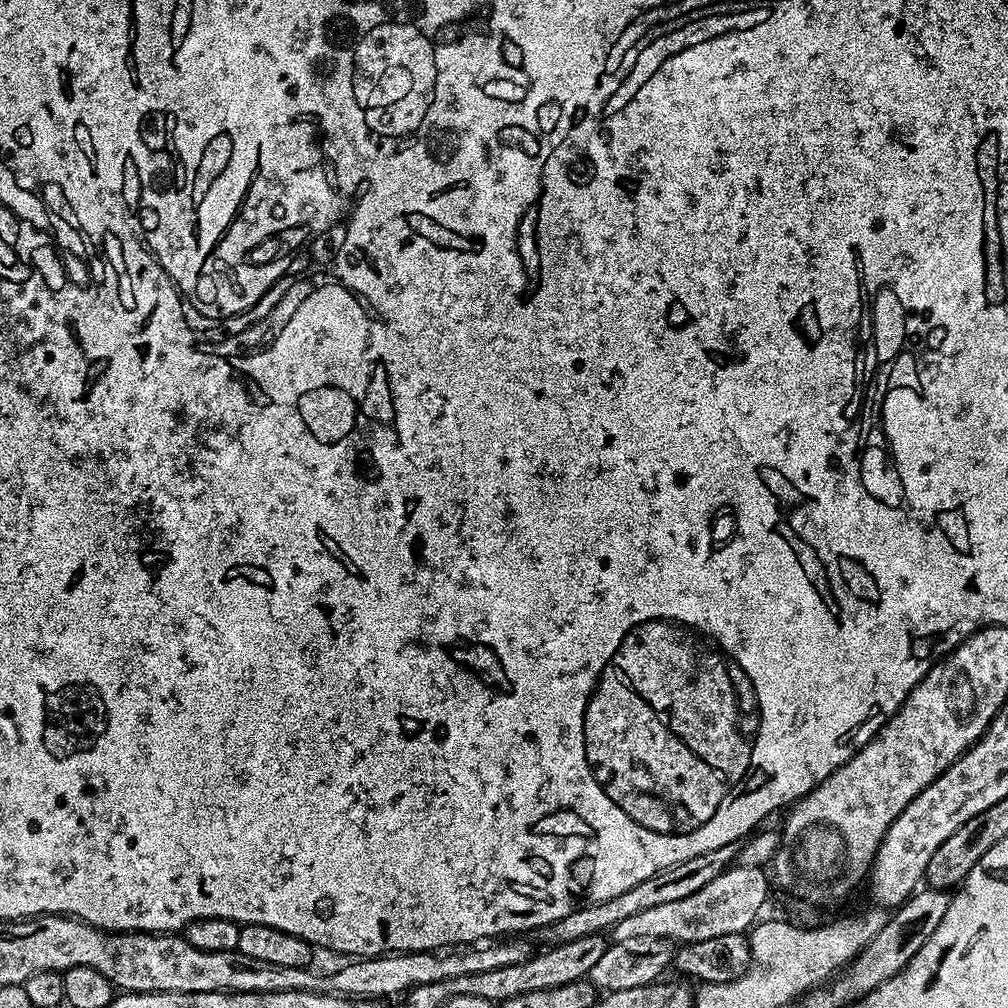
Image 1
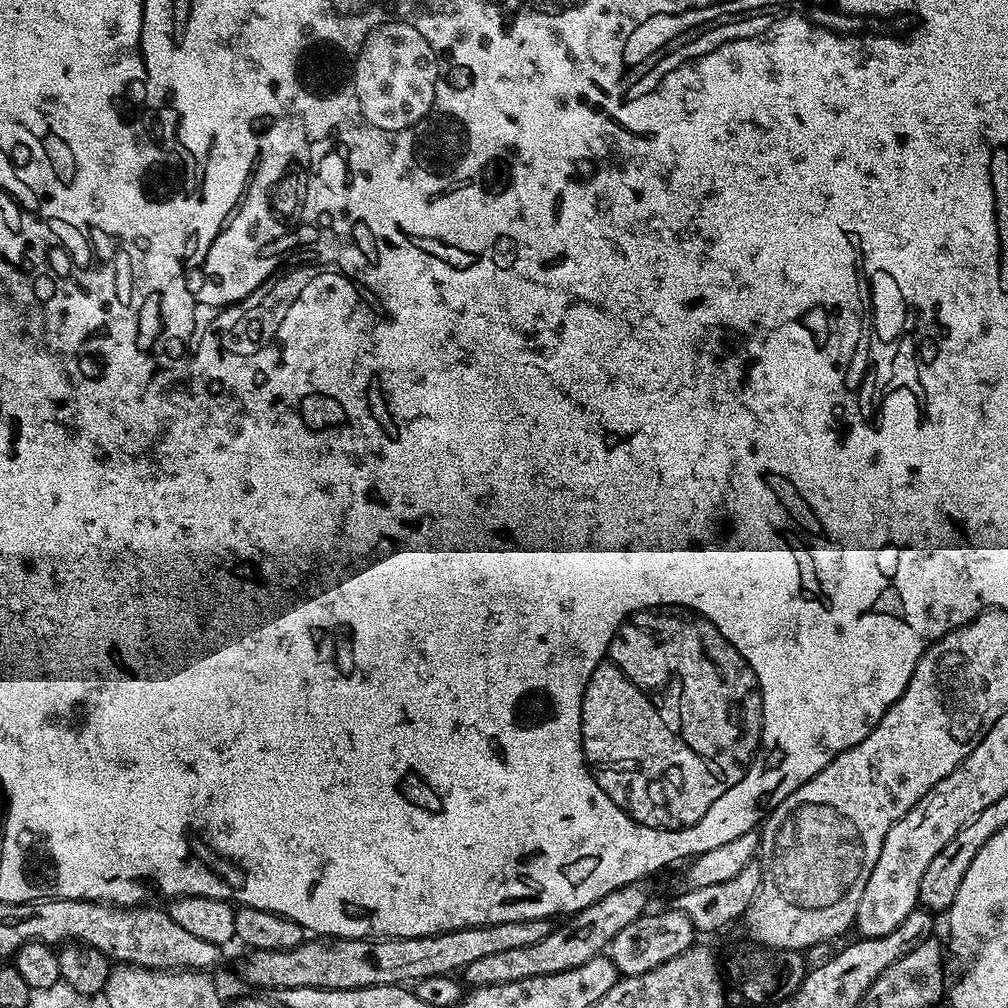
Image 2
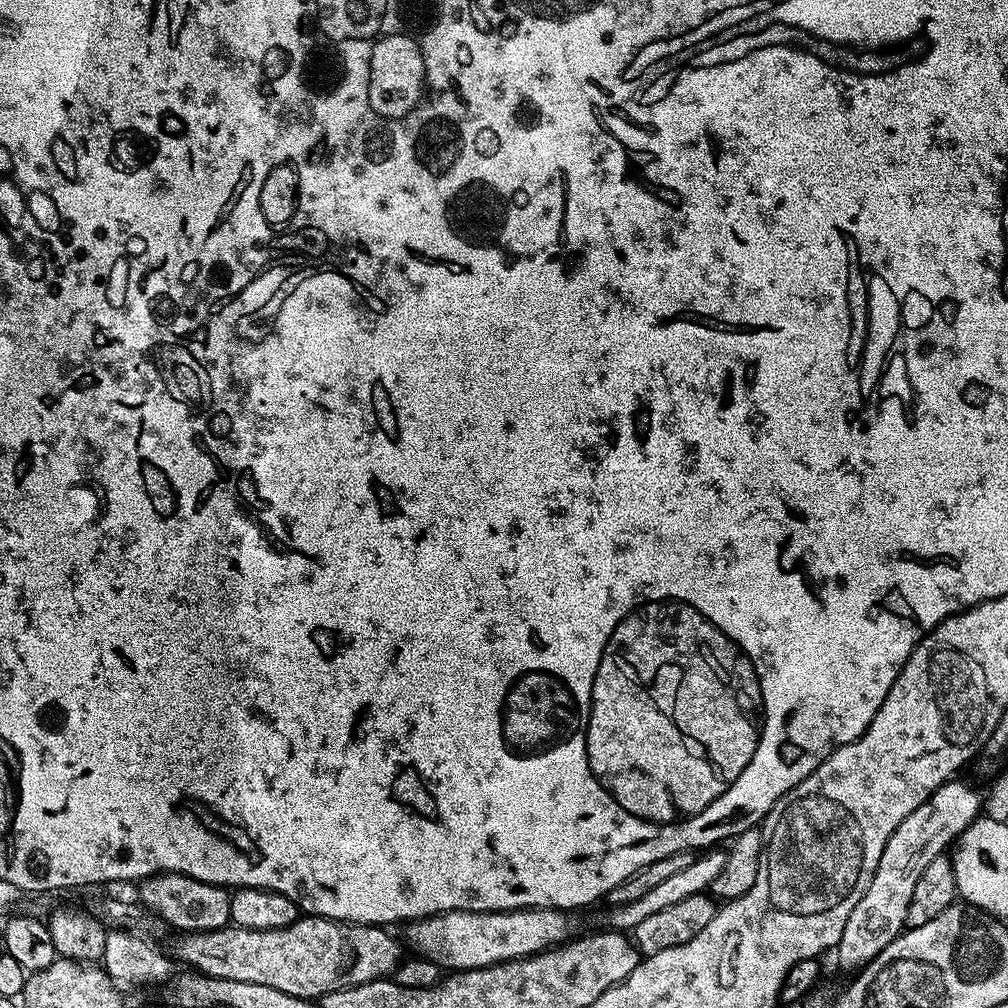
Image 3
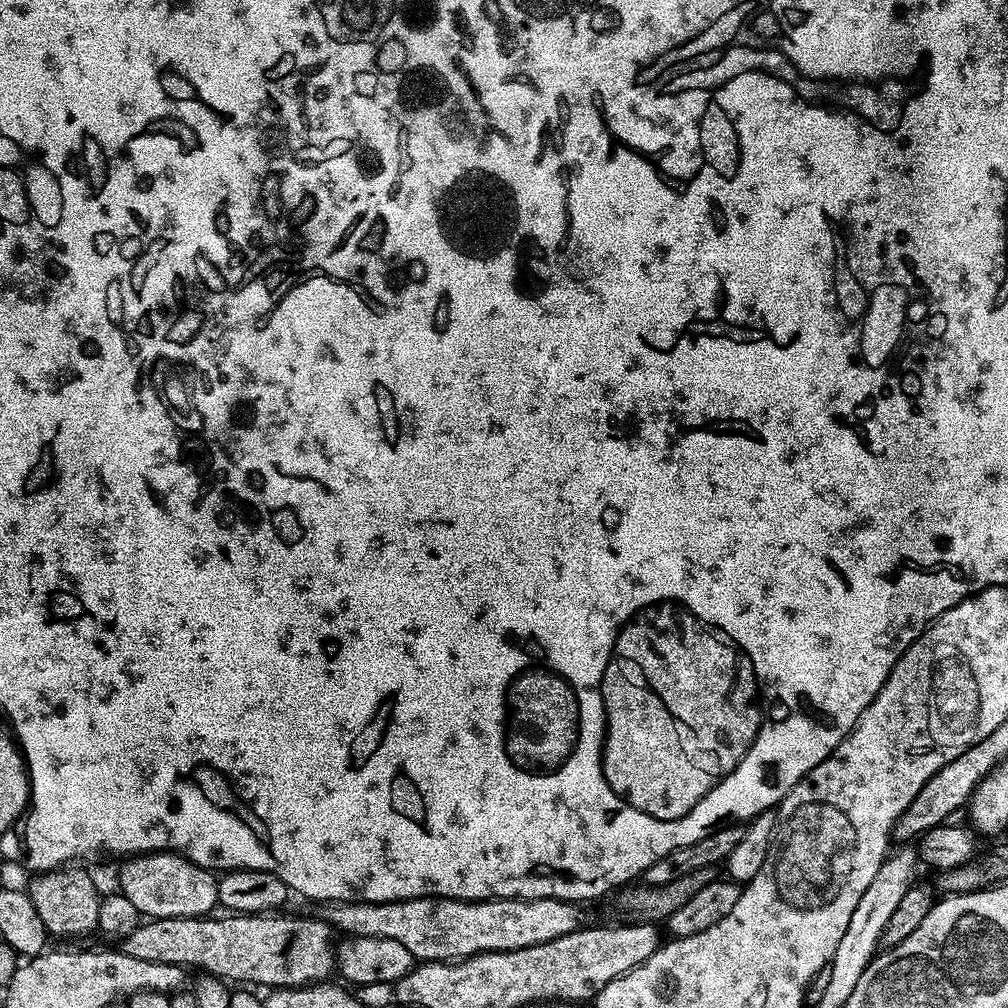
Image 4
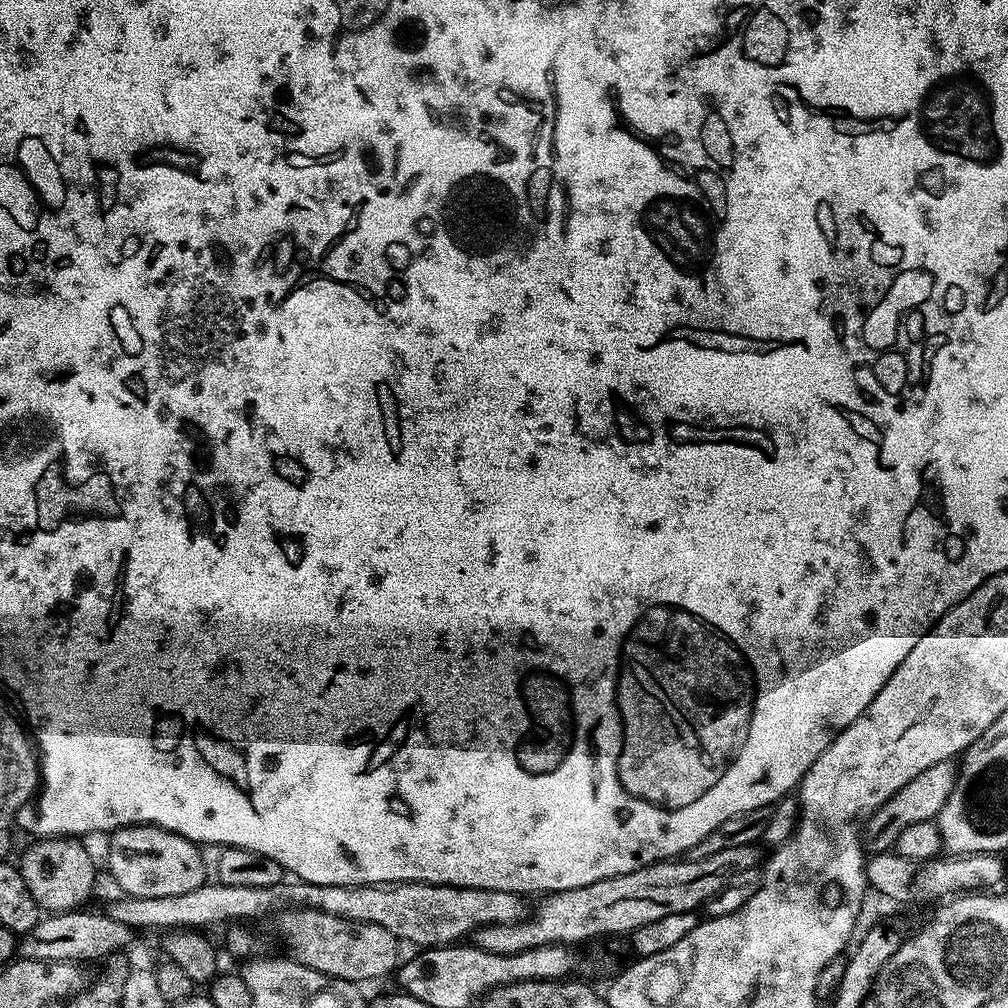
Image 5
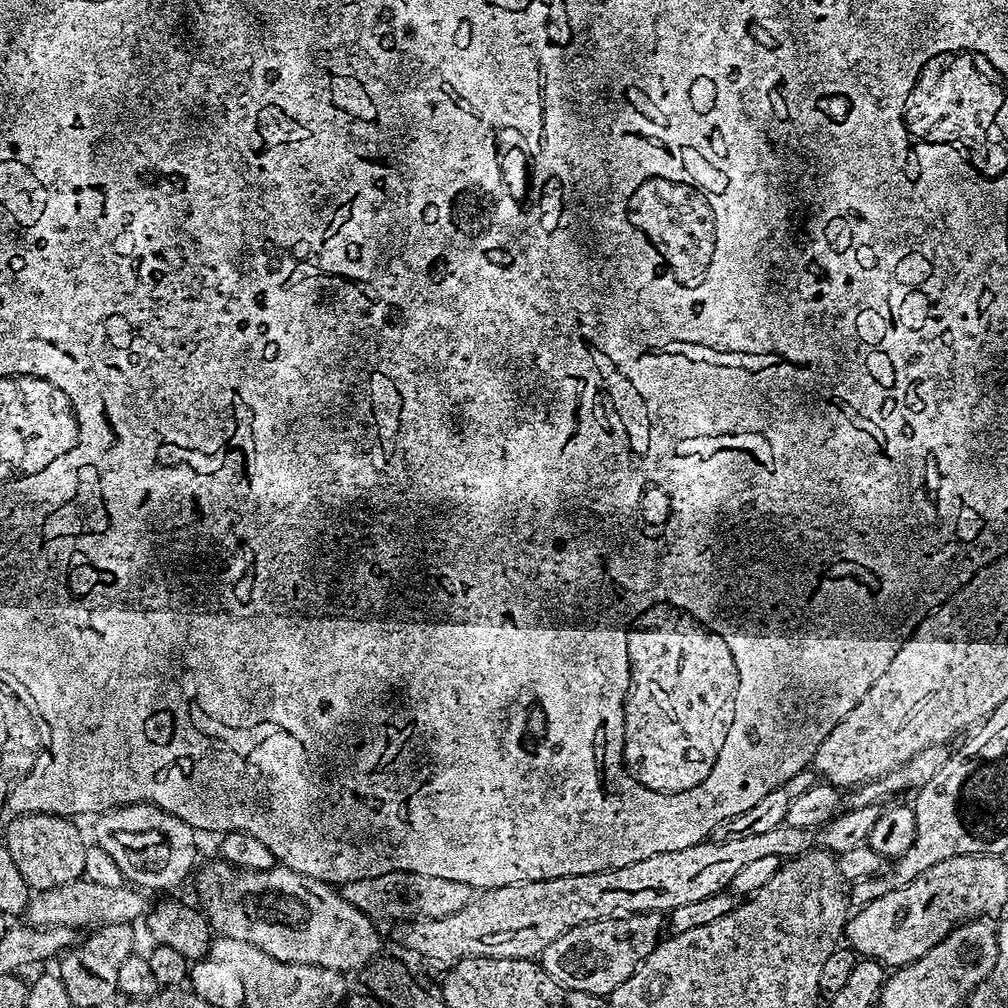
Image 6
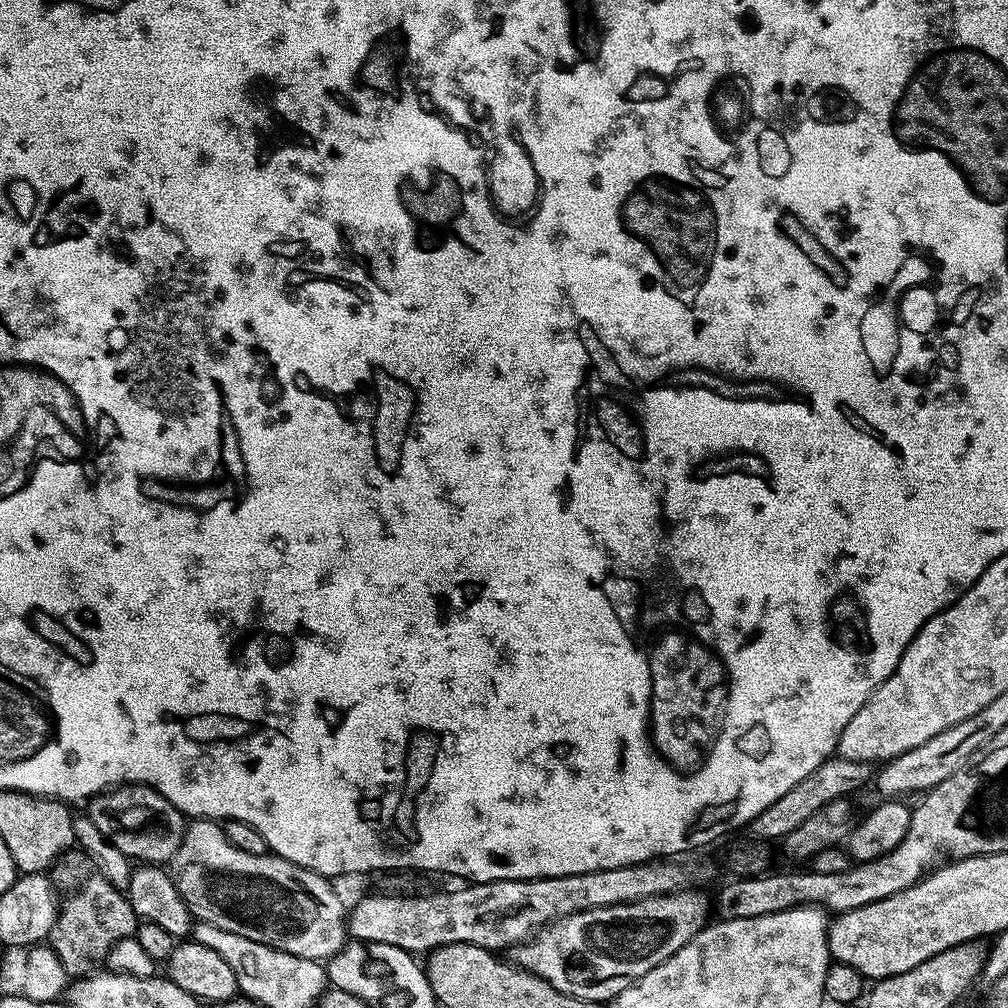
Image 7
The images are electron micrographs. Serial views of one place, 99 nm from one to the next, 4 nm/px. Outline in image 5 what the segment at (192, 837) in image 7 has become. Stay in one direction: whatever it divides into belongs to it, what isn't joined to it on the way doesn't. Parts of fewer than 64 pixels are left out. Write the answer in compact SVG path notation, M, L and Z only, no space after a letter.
M293 908L279 913L274 923L277 934L292 951L291 959L339 980L361 982L391 977L402 960L396 936L390 930L382 930L382 926L354 924L313 908Z

